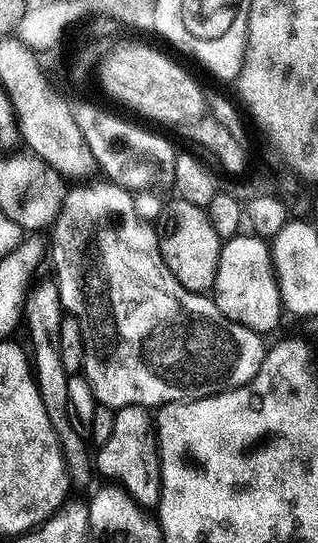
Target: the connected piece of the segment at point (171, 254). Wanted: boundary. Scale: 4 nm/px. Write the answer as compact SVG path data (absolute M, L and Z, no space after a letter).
M174 197L164 203L159 219L161 255L175 280L196 294L209 294L215 284L215 272L219 268L219 252L223 239L211 228L211 220L204 209Z

